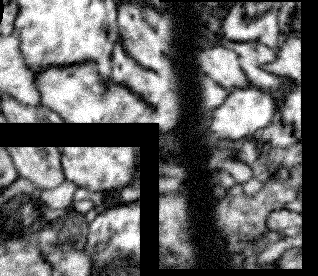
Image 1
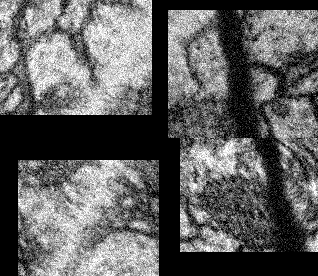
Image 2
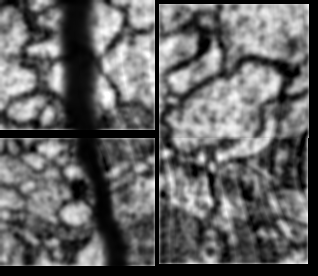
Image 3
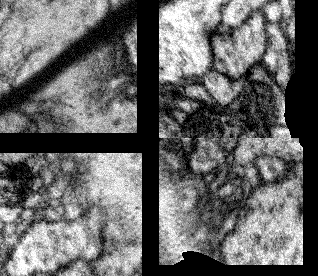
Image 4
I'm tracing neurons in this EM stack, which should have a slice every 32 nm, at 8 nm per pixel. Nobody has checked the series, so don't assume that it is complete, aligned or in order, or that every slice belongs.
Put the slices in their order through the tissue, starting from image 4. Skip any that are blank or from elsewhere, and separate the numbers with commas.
4, 1, 3, 2

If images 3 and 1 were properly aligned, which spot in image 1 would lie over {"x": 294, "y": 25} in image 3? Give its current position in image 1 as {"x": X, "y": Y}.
{"x": 51, "y": 36}

